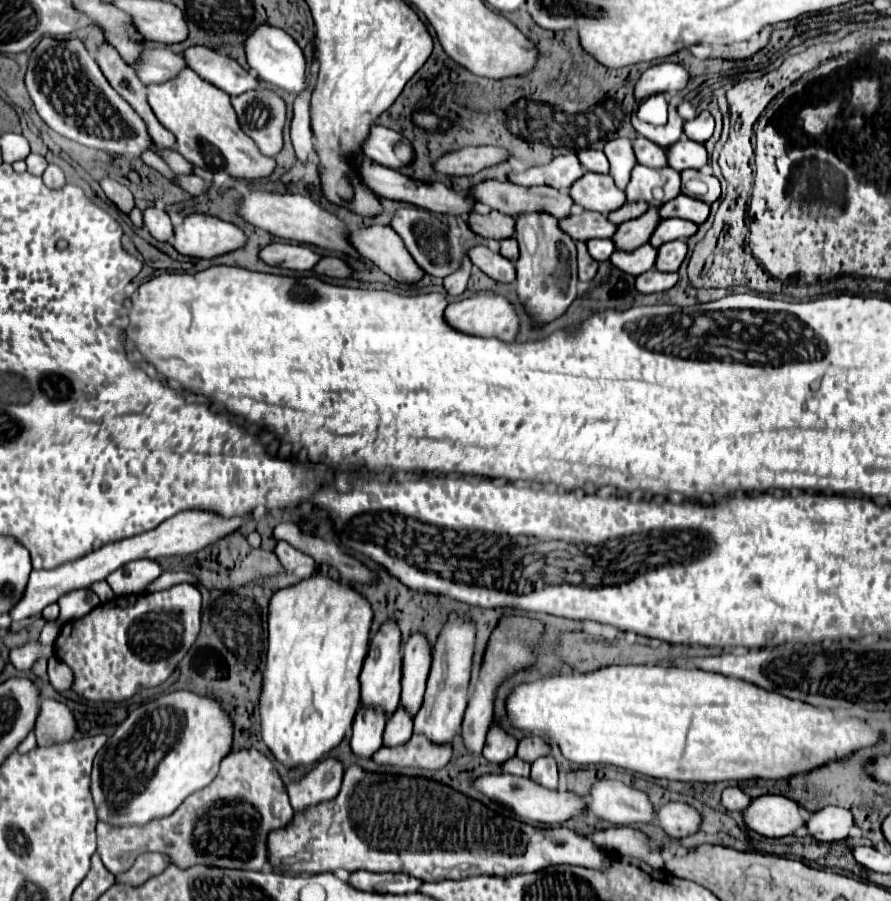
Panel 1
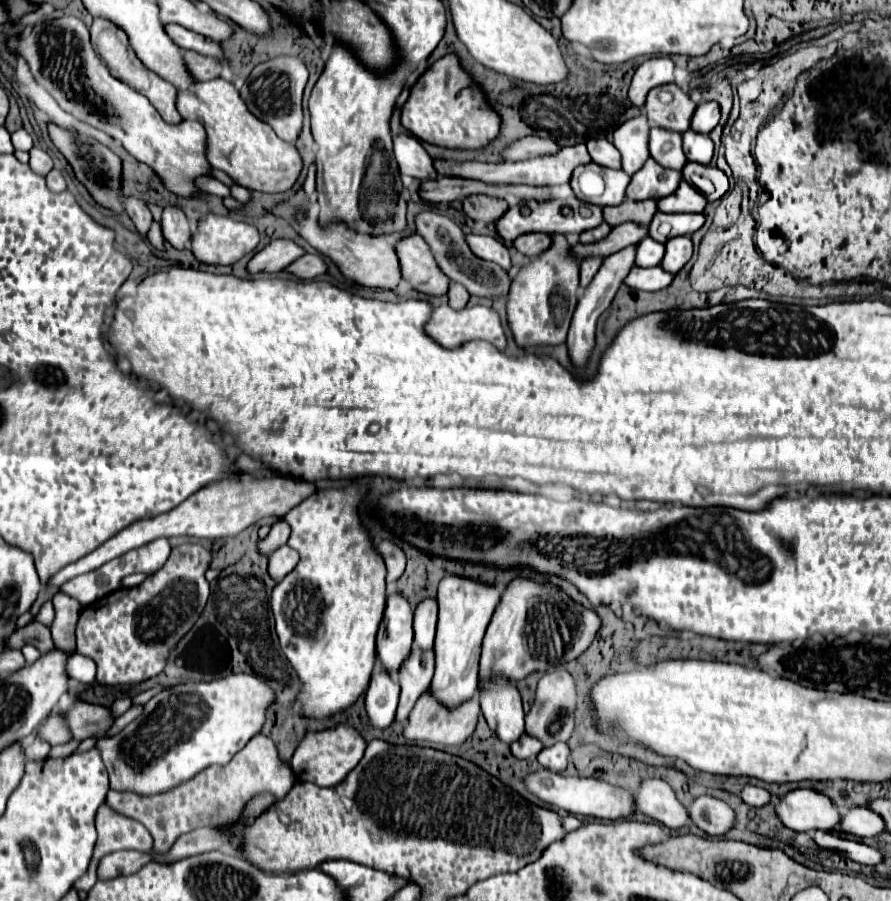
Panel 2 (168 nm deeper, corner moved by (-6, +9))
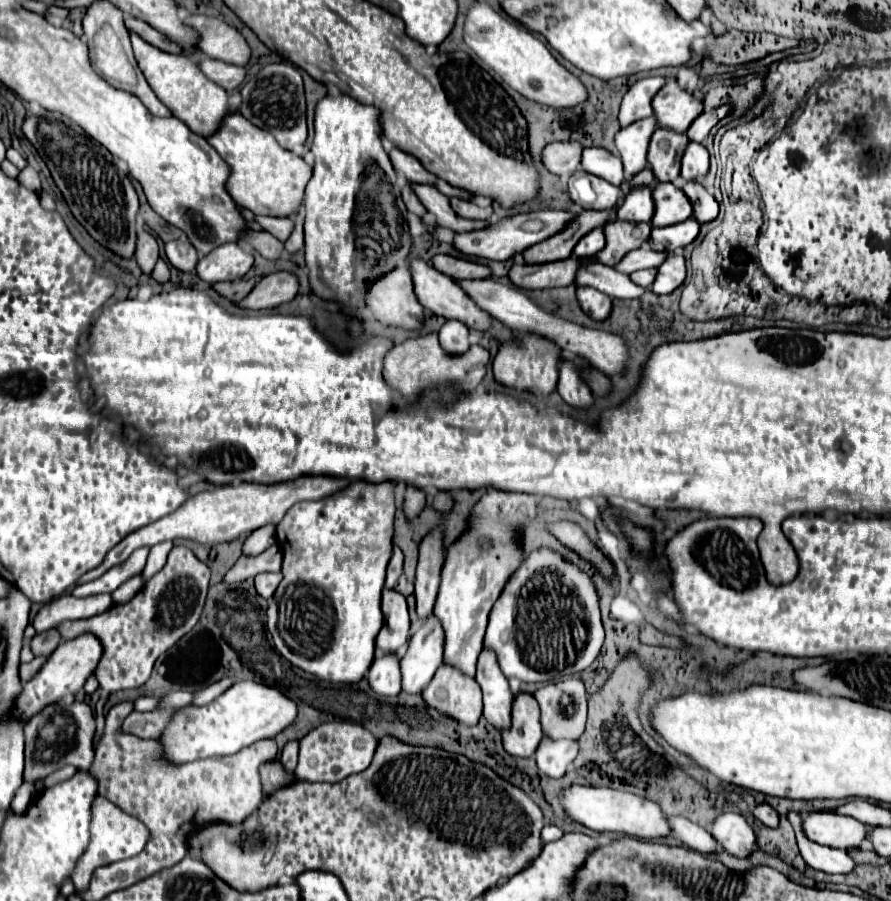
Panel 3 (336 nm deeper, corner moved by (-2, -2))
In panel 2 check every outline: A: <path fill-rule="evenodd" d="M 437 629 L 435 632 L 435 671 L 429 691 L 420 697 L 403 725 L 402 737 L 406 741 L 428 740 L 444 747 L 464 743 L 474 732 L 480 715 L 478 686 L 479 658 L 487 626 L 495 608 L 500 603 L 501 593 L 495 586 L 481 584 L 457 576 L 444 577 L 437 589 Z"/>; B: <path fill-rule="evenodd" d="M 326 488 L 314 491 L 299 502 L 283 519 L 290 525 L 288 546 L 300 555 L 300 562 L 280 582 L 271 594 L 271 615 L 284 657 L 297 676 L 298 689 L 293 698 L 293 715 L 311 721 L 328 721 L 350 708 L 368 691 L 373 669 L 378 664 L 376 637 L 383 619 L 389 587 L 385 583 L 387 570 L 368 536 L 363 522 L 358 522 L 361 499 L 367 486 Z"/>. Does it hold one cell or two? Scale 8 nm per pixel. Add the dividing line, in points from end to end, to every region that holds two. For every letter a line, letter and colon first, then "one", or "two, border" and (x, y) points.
A: two, border (429, 691), (429, 695), (443, 708), (447, 709), (455, 708), (473, 696), (477, 696)
B: one

